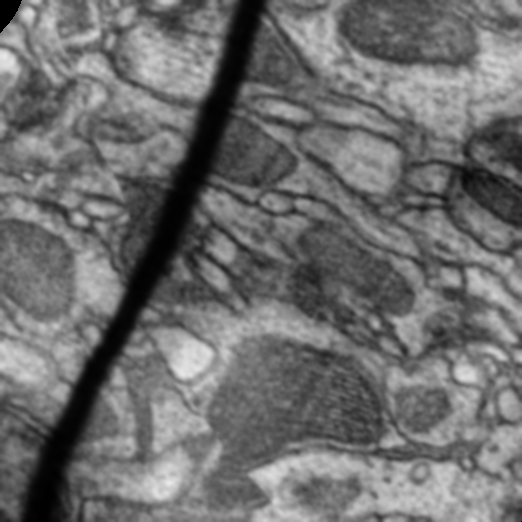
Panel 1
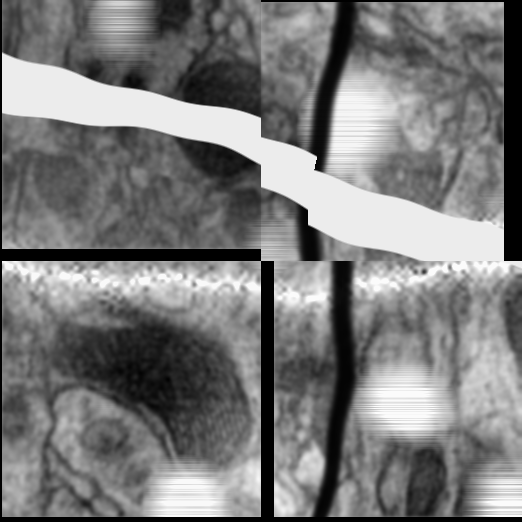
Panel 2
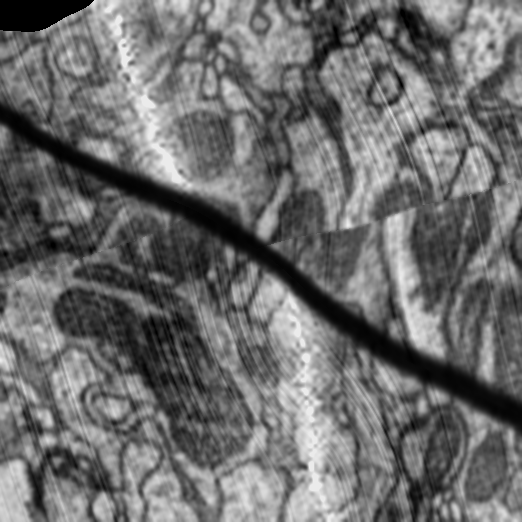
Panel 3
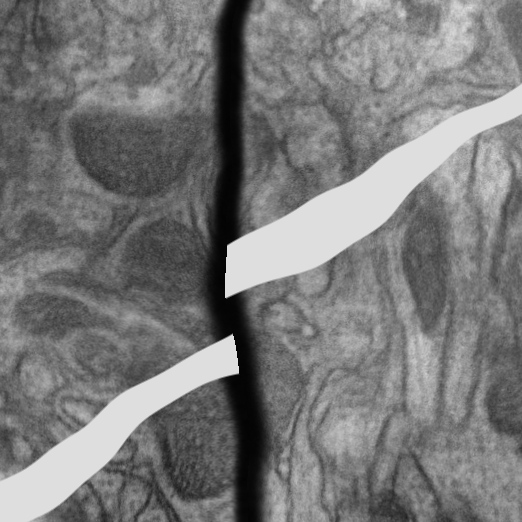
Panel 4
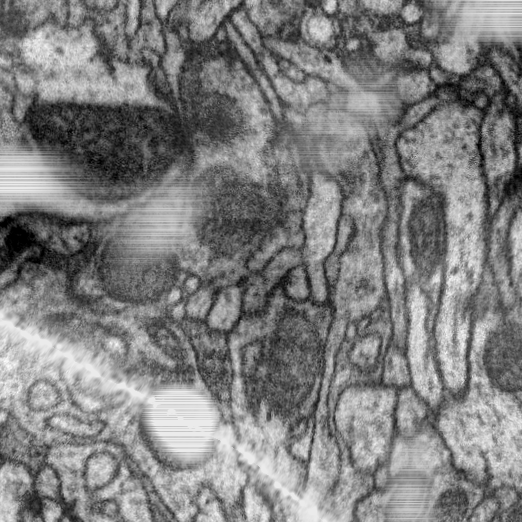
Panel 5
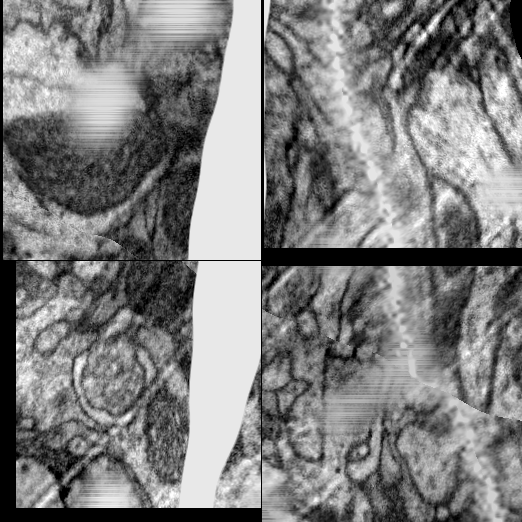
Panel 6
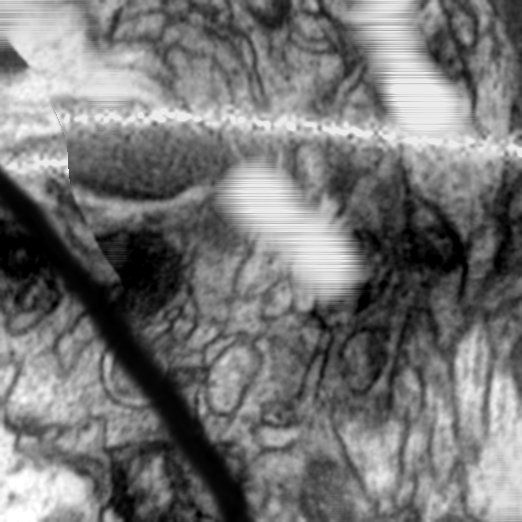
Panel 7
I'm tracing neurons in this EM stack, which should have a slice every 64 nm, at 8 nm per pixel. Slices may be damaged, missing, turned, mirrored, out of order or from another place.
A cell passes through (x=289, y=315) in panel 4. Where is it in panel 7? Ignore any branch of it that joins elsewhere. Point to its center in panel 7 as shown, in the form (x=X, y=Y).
(x=277, y=301)

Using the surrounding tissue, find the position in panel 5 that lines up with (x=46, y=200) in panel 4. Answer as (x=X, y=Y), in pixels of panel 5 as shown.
(x=23, y=208)

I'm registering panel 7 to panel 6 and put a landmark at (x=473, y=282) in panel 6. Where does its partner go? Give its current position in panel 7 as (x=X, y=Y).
(x=464, y=275)

